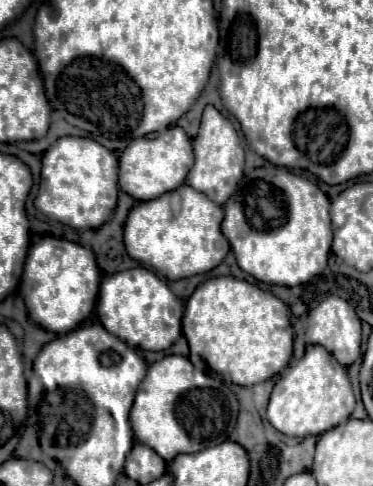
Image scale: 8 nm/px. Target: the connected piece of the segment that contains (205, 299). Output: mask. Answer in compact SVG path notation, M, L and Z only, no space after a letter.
M233 276L203 282L186 302L183 334L190 353L197 354L211 370L239 386L253 386L279 374L293 354L293 328L287 304L275 294Z

